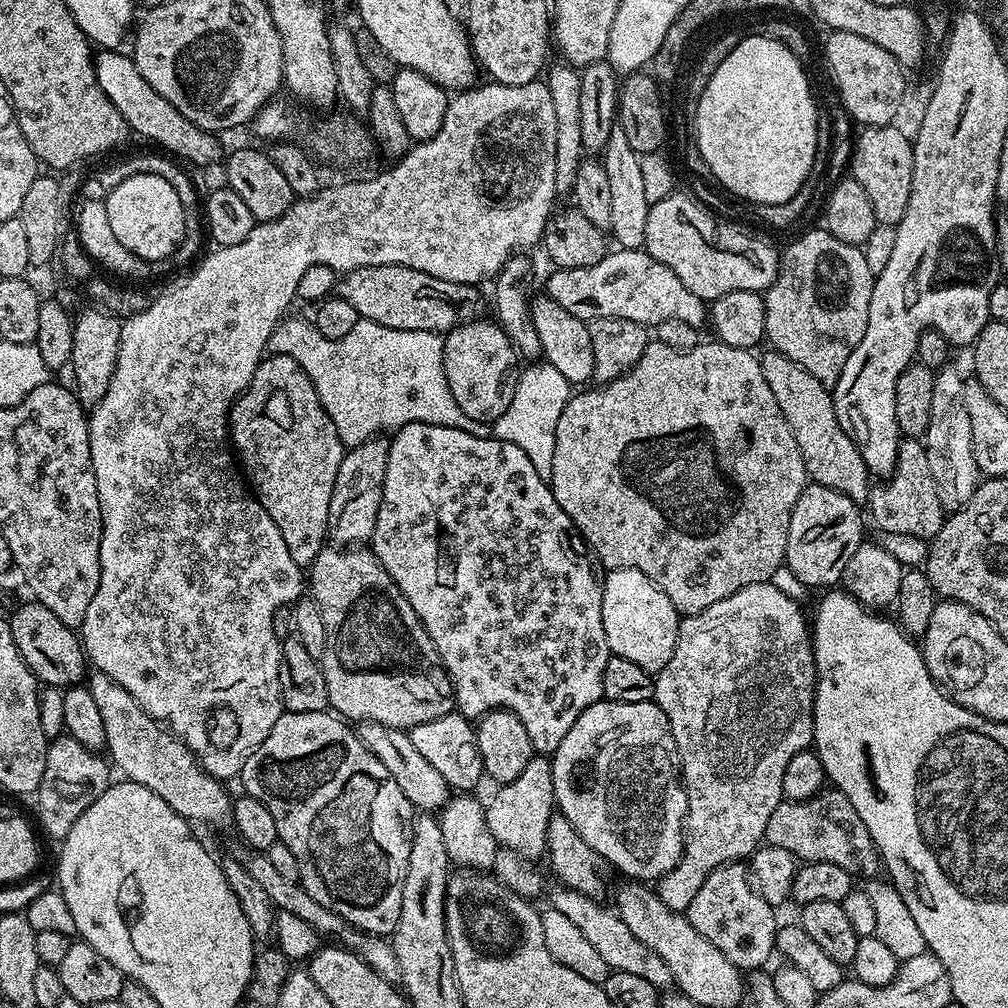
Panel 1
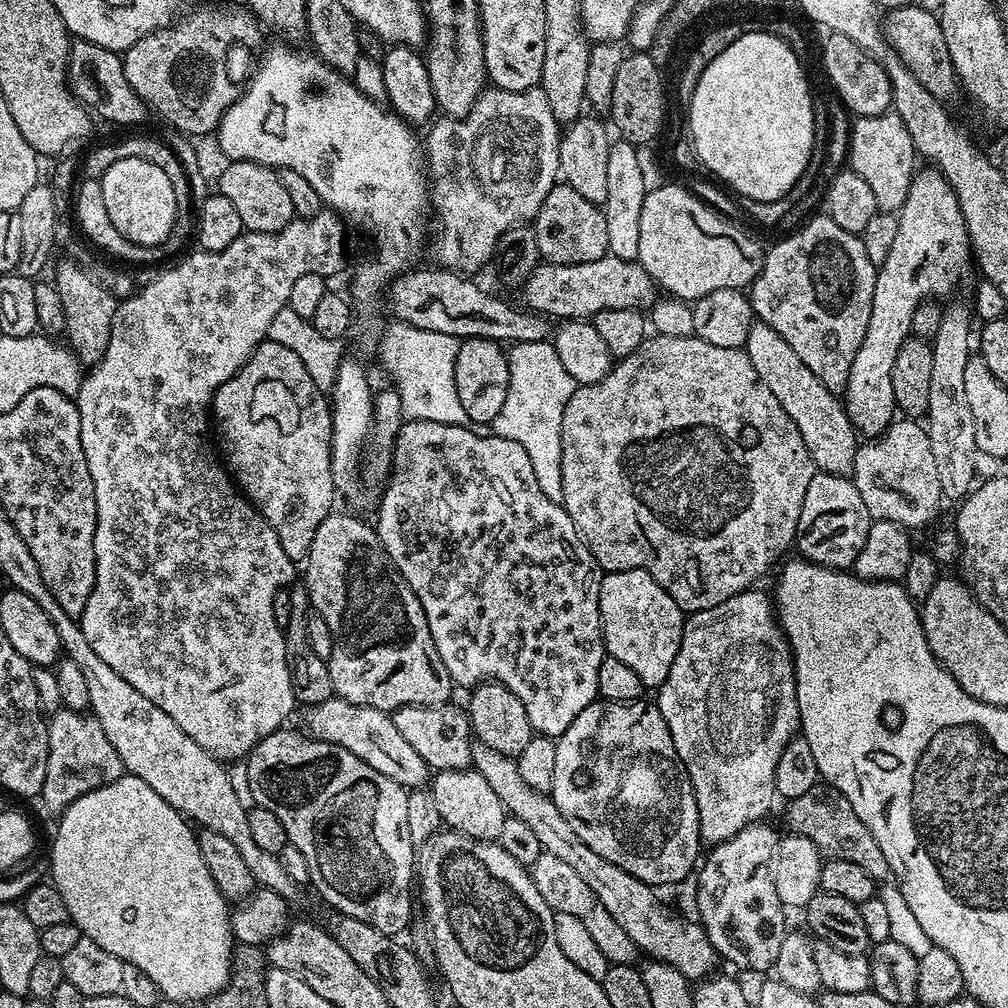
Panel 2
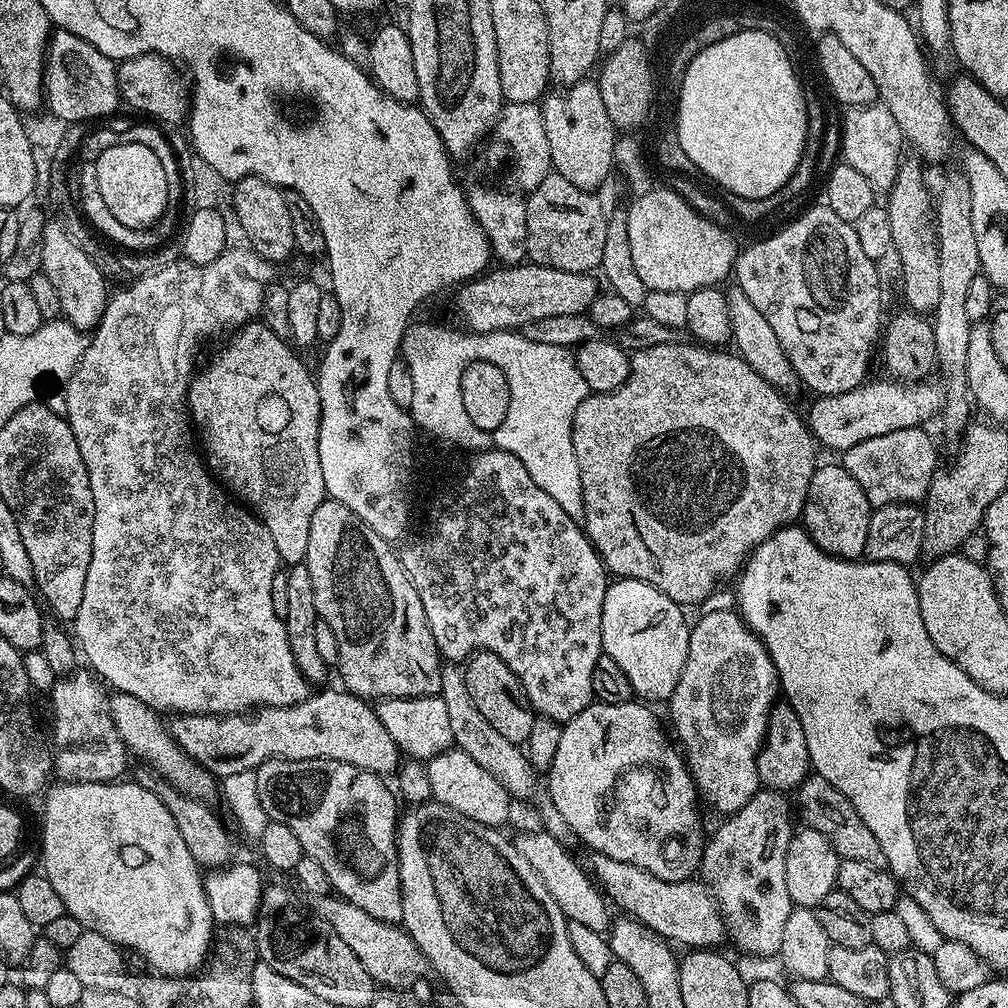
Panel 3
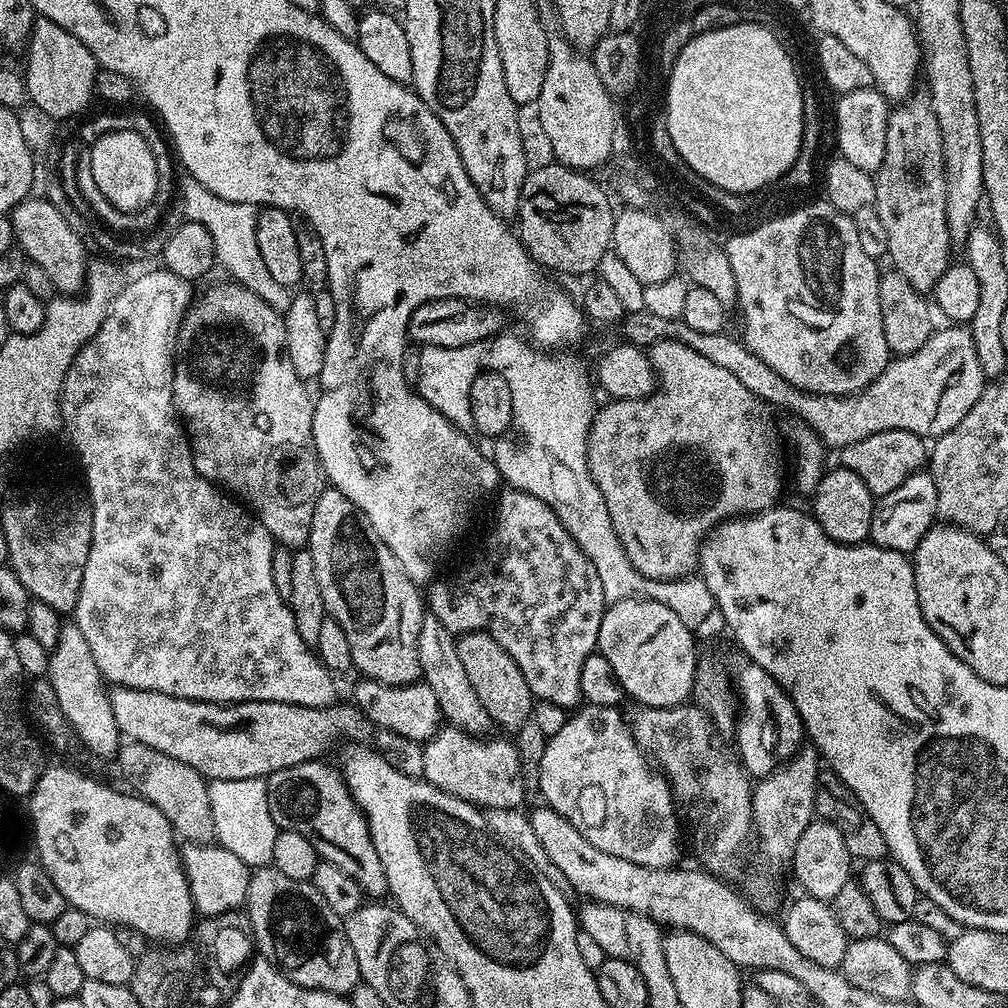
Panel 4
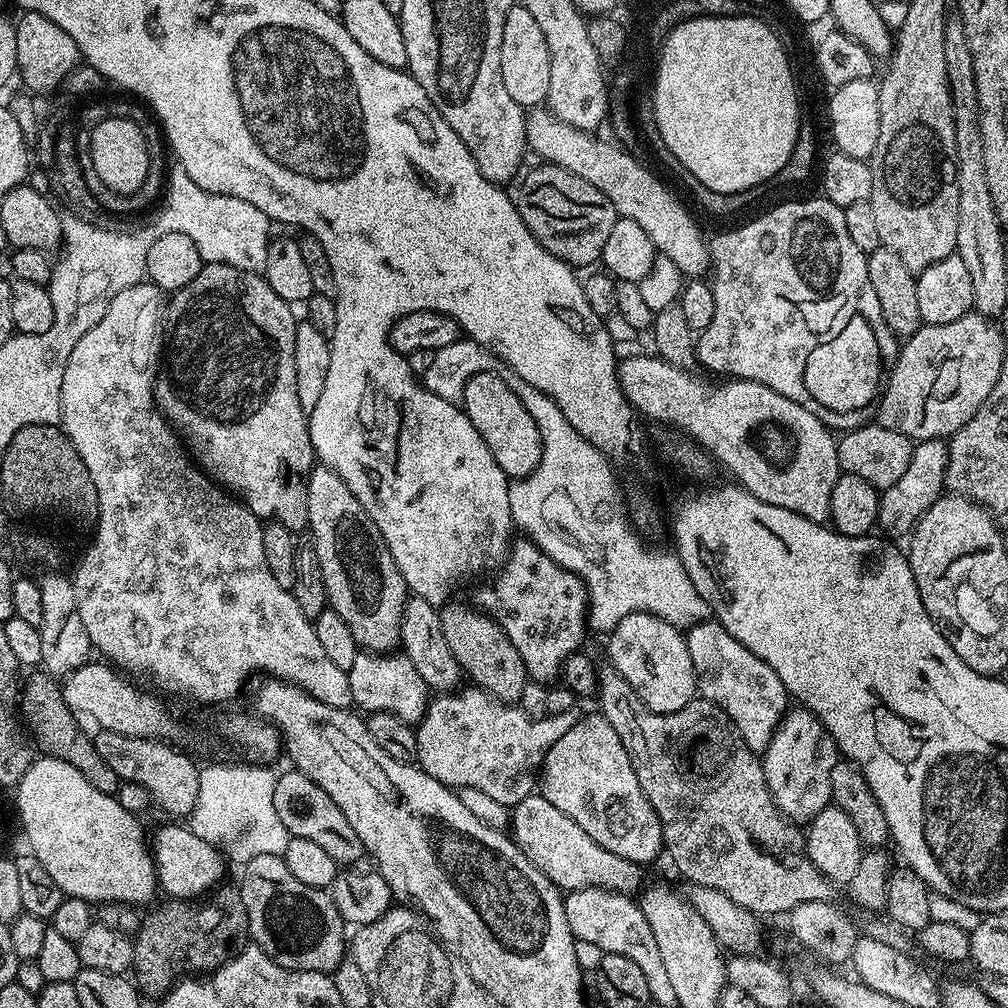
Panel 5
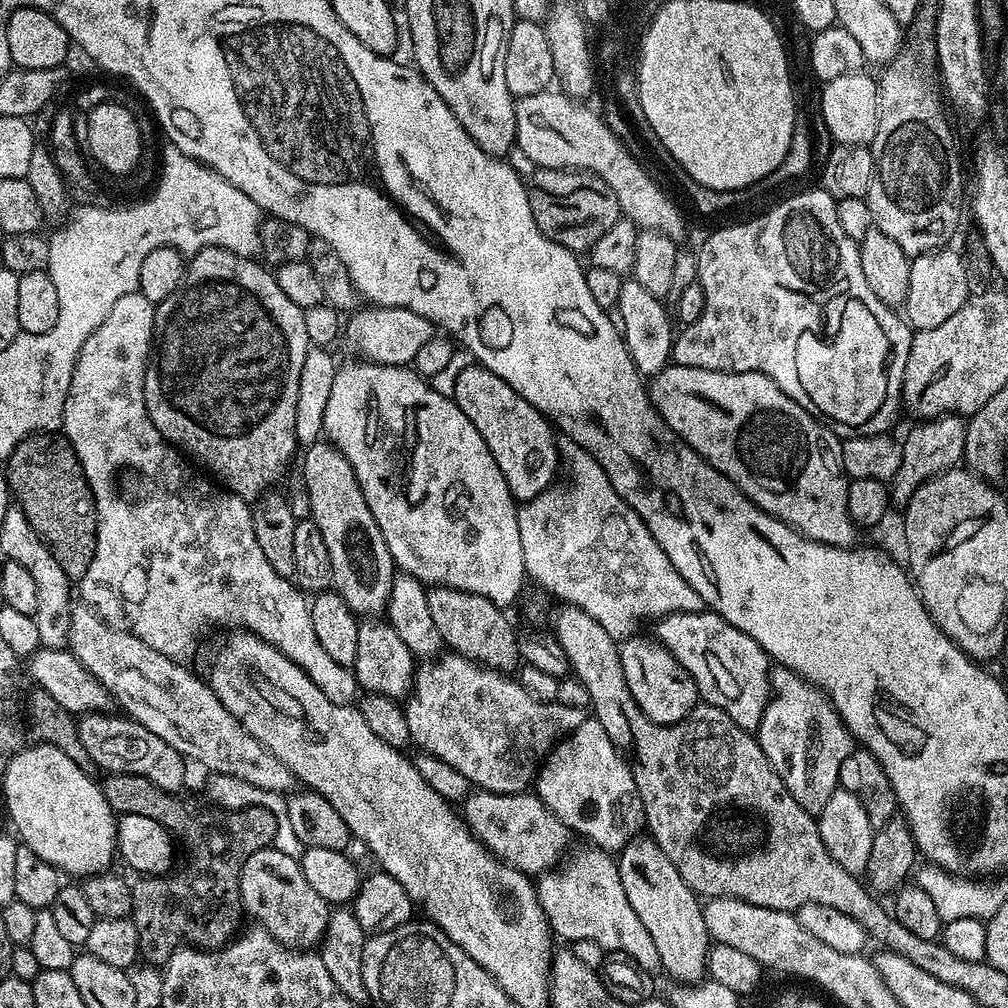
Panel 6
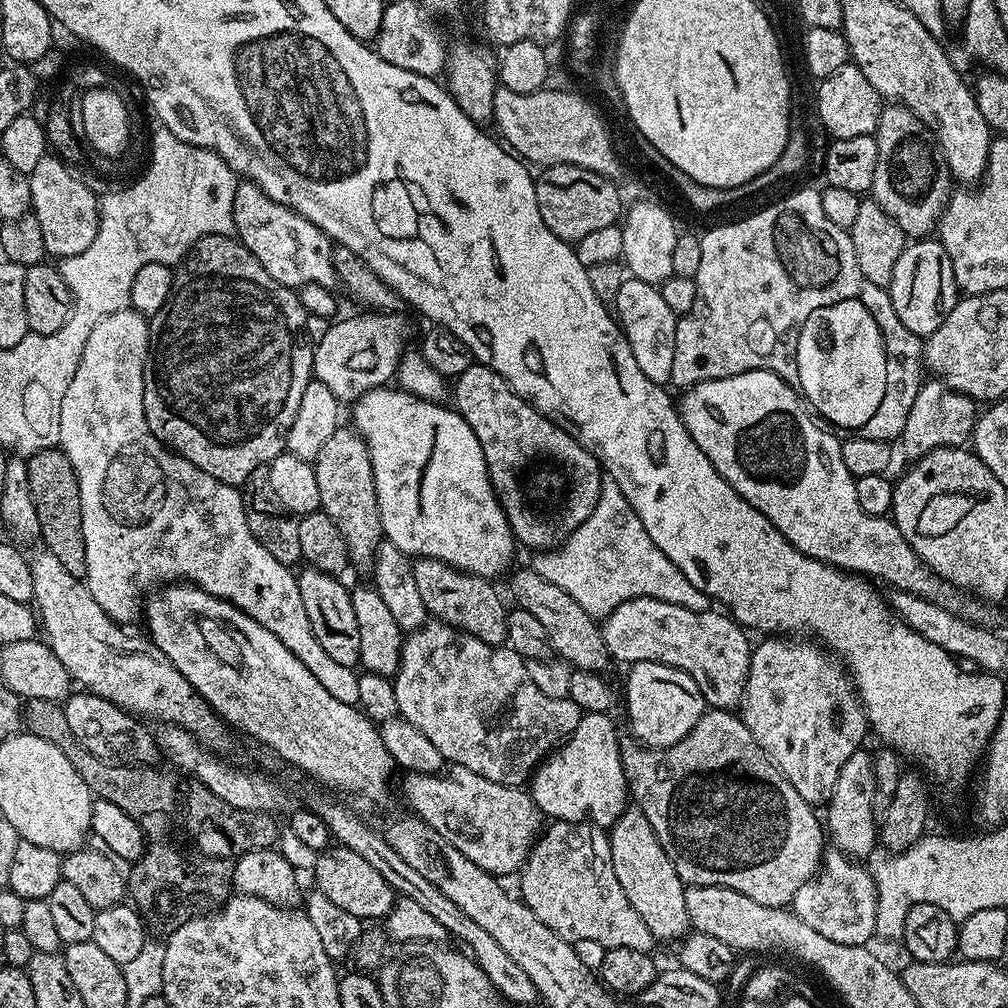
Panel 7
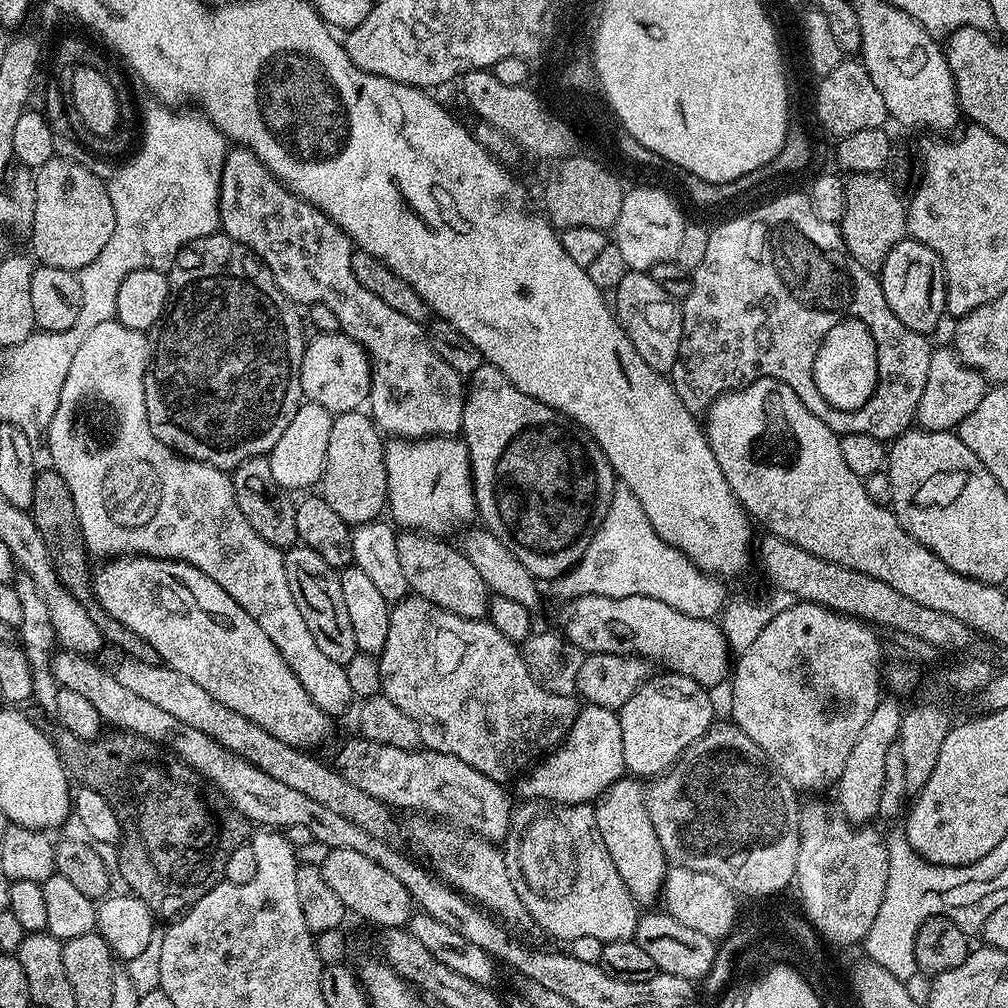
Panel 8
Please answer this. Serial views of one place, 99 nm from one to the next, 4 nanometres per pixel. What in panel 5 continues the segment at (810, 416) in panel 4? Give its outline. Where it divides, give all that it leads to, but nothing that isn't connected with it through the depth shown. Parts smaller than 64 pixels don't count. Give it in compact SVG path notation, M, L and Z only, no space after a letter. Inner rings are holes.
M975 310L954 322L924 324L899 345L896 362L887 373L874 412L875 423L886 426L886 430L898 430L898 434L906 434L913 442L951 438L955 432L962 430L962 426L966 426L966 422L970 422L970 418L974 418L974 414L978 414L978 406L982 406L990 390L994 390L994 382L998 382L1002 362L1006 358L1004 344L1006 337L999 327Z

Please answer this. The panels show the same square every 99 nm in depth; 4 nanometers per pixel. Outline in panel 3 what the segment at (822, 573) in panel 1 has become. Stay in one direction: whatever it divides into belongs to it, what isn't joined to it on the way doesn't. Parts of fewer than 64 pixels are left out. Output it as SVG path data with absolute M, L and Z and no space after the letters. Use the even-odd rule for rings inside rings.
M821 463L814 478L810 478L810 490L802 513L802 527L826 554L839 556L841 560L858 560L864 556L866 530L870 526L873 511L866 494L862 494L862 486L850 478L843 463Z

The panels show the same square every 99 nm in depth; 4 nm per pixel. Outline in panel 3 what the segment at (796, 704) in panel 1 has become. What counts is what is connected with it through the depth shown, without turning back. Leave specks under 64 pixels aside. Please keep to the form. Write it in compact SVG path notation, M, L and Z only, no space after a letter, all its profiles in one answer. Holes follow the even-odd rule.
M731 611L708 612L697 624L695 621L691 625L686 666L682 666L682 678L678 678L678 686L670 701L671 731L674 736L676 731L675 739L682 749L692 779L696 781L699 795L703 799L705 796L723 814L737 812L750 802L750 798L754 798L756 792L761 791L756 759L764 745L768 719L780 692L780 679L766 646L748 629L739 611Z

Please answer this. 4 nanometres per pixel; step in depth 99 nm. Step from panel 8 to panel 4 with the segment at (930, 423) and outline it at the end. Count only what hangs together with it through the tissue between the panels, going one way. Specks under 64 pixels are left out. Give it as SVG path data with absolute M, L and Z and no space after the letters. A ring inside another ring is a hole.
M921 470L910 474L898 490L890 490L890 494L879 497L872 506L872 521L868 540L882 546L886 550L911 554L915 552L918 542L922 542L931 528L937 523L938 490L934 490L932 473Z

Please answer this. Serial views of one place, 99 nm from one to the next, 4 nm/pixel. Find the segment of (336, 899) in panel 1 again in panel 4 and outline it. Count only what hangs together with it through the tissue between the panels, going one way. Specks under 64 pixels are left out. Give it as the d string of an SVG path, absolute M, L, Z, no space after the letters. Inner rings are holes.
M308 760L304 764L278 770L266 778L270 818L274 818L277 829L302 834L302 838L314 846L320 860L338 866L338 870L354 878L369 897L383 897L388 890L386 870L382 870L378 850L374 850L368 819L345 786L341 769L324 763L328 762Z

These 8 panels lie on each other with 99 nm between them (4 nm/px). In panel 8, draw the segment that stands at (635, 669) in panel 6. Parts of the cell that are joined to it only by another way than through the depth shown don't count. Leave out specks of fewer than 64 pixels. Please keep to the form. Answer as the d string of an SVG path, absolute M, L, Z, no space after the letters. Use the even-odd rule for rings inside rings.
M671 670L663 673L665 676L653 675L644 685L632 695L626 706L618 709L620 725L622 726L622 754L624 755L625 769L636 778L655 778L663 776L680 755L689 748L702 734L706 734L714 723L712 717L712 700L709 689L703 688L694 678L682 676Z

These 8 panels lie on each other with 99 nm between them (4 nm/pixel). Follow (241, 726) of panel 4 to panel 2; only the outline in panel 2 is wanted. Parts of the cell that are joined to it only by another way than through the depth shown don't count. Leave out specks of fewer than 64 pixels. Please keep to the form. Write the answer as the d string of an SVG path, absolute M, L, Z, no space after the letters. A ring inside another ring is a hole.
M339 698L313 704L307 712L306 732L315 740L325 740L350 750L350 754L358 754L366 766L374 766L378 774L386 774L386 778L398 782L403 788L423 788L429 783L430 769L427 762L420 757L418 750L414 750L414 746L410 746L410 742L406 742L406 738L402 738L389 713L370 706L351 704Z

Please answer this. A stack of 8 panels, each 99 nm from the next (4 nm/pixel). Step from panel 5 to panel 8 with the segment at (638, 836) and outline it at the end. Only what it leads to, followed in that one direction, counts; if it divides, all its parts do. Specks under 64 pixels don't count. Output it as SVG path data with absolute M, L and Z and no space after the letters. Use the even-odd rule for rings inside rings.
M584 704L577 711L574 726L559 745L519 777L524 800L547 800L550 804L592 804L615 780L625 775L622 754L622 726L613 709Z

